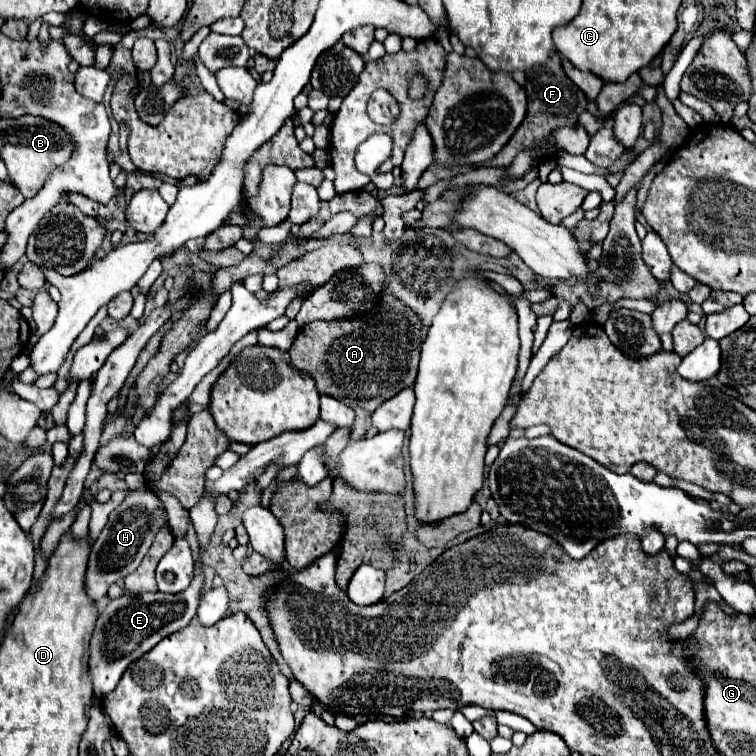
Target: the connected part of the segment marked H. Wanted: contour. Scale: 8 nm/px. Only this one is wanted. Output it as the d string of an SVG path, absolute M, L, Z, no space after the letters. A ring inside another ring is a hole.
M149 489L131 491L123 499L123 503L109 515L109 523L103 527L89 555L89 567L87 567L89 597L93 601L105 597L111 583L117 583L121 577L127 577L129 573L133 573L141 565L143 557L147 555L157 531L163 529L167 523L169 523L167 511L163 509L163 503L153 491ZM117 565L125 565L125 571L119 571Z

